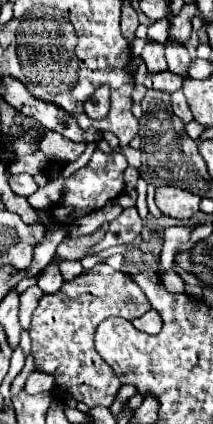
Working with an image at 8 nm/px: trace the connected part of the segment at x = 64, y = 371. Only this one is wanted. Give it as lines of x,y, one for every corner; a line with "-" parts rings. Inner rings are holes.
99,263
93,273
81,273
73,281
63,283
57,293
41,297
29,327
31,351
35,355
37,369
55,375
55,385
69,389
73,397
87,407
109,407
121,387
121,381
95,351
93,333
97,325
111,315
131,321
145,311
149,311
149,301
131,277
111,269
107,263

